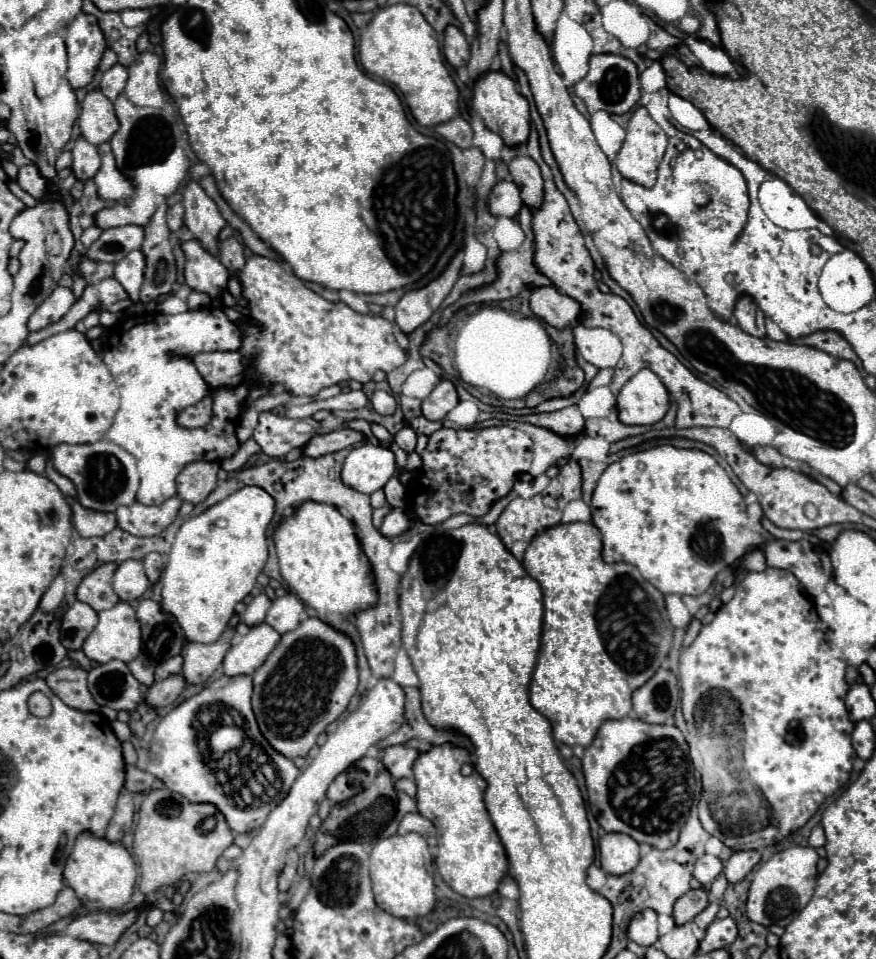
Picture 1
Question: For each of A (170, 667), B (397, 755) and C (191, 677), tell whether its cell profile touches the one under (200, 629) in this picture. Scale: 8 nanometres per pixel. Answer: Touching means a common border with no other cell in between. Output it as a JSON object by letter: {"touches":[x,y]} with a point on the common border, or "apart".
{"A":"apart","B":"apart","C":{"touches":[216,640]}}

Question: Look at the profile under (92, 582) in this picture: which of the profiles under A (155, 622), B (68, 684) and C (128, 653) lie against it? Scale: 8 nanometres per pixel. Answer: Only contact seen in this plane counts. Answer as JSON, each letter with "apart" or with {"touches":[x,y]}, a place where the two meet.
{"A":"apart","B":"apart","C":{"touches":[108,608]}}

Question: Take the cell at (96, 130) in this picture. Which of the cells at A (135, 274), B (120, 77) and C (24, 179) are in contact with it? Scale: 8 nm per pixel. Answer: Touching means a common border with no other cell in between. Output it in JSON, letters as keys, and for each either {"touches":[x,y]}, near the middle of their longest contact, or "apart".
{"A":"apart","B":{"touches":[105,95]},"C":"apart"}

